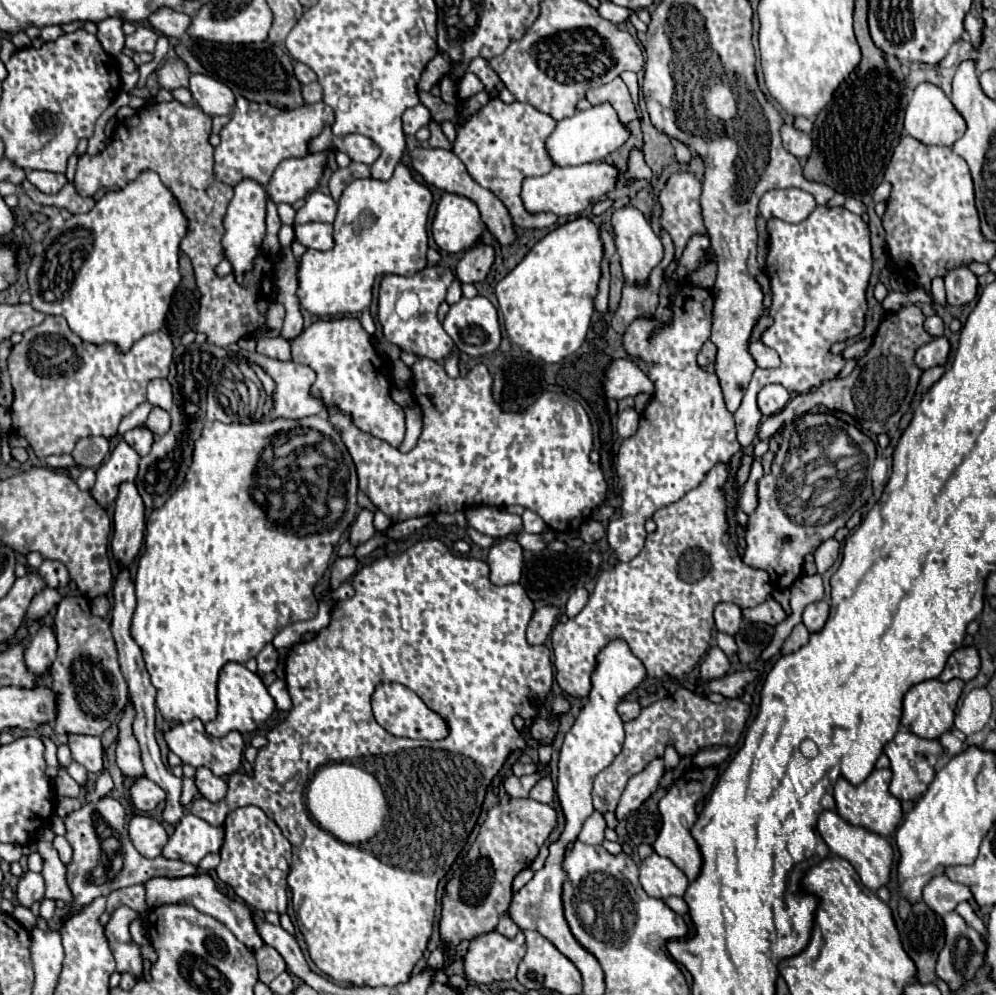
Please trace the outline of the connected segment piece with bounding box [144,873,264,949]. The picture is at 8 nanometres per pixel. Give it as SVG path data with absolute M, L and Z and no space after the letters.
M200 873L196 877L180 877L180 879L168 879L168 877L154 877L152 881L144 883L146 889L146 905L150 909L156 909L156 905L166 905L166 903L186 903L192 905L196 909L200 909L202 913L208 913L210 917L216 917L218 921L222 921L238 941L242 941L244 945L248 945L248 949L260 949L264 945L264 941L260 941L260 935L256 933L256 925L252 921L252 911L246 903L242 903L240 899L232 899L222 895L216 889L216 883L210 875Z

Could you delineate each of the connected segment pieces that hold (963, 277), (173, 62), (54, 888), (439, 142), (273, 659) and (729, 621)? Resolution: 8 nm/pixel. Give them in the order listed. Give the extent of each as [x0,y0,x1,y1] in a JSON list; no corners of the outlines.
[[944,267,978,307],[156,57,190,91],[37,841,72,903],[428,121,452,149],[256,643,278,673],[714,603,742,635]]

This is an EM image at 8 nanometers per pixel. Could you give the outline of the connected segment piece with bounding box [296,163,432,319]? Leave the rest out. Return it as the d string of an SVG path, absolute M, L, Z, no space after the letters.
M402 163L396 167L390 181L378 179L356 179L352 181L340 201L338 201L338 215L334 219L334 247L330 251L314 251L308 249L298 263L298 301L300 307L306 309L310 315L320 319L334 317L334 315L356 315L370 307L370 289L374 285L376 275L404 275L410 277L426 267L426 251L428 251L428 211L432 207L432 193L418 183L410 169Z

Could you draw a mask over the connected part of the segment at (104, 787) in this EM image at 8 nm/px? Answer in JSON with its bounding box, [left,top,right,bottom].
[85,769,113,803]

